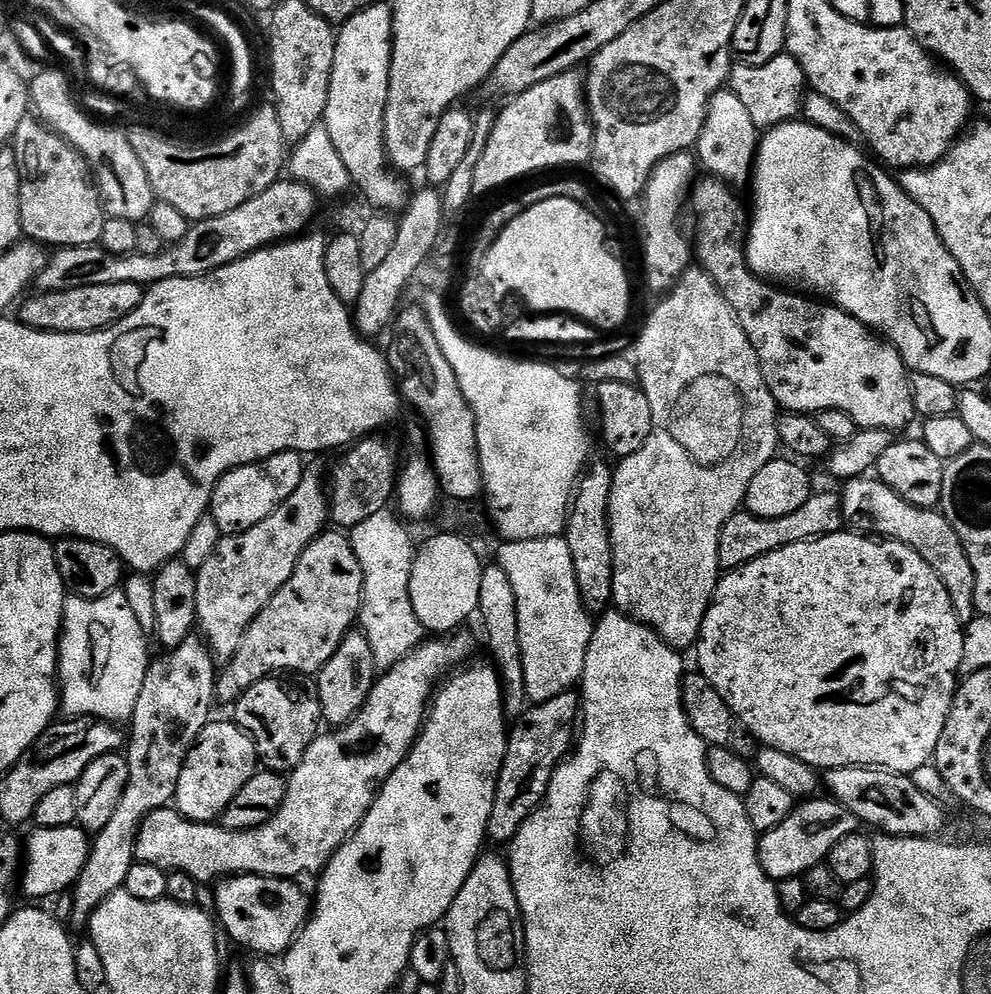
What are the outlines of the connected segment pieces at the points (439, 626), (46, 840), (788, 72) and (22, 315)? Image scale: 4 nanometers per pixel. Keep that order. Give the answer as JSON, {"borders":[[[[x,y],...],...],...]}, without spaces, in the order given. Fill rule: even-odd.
{"borders":[[[[435,534],[423,545],[419,545],[416,561],[410,574],[410,602],[414,602],[414,614],[418,614],[418,622],[422,622],[425,630],[432,634],[452,634],[459,624],[477,615],[480,607],[480,591],[485,565],[480,564],[480,556],[471,548],[469,541],[463,536]]],[[[76,824],[62,826],[61,828],[38,828],[33,827],[32,833],[26,836],[26,855],[22,860],[22,892],[29,896],[29,901],[44,902],[47,896],[56,896],[59,892],[67,893],[76,883],[76,879],[82,874],[82,870],[88,861],[88,855],[92,849],[92,840],[89,833]]],[[[782,54],[766,66],[746,66],[733,63],[728,76],[730,90],[746,105],[750,118],[754,118],[757,129],[776,128],[779,124],[789,123],[801,115],[806,95],[806,81],[802,66],[792,56]]],[[[110,282],[110,286],[78,286],[74,290],[57,292],[37,291],[36,296],[29,295],[19,305],[21,308],[18,319],[21,324],[39,332],[62,334],[100,332],[126,318],[126,314],[138,310],[144,294],[145,289],[134,282]]]]}

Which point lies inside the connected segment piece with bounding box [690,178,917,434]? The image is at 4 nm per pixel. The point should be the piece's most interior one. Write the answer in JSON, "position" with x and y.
{"position":[815,357]}

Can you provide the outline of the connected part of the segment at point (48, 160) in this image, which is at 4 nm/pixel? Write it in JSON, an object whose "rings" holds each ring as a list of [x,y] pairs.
{"rings":[[[36,118],[23,120],[14,137],[20,167],[22,230],[29,241],[56,248],[99,245],[106,219],[104,202],[88,161],[68,141]]]}

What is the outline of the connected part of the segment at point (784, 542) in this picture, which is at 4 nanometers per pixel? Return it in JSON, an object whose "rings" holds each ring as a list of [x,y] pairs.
{"rings":[[[817,491],[806,502],[806,506],[802,506],[802,510],[794,510],[794,514],[786,514],[786,518],[767,520],[741,510],[728,519],[726,526],[722,526],[722,538],[718,542],[720,566],[721,569],[731,570],[779,548],[807,540],[817,540],[819,536],[829,536],[844,527],[844,510],[835,491],[833,493]]]}

